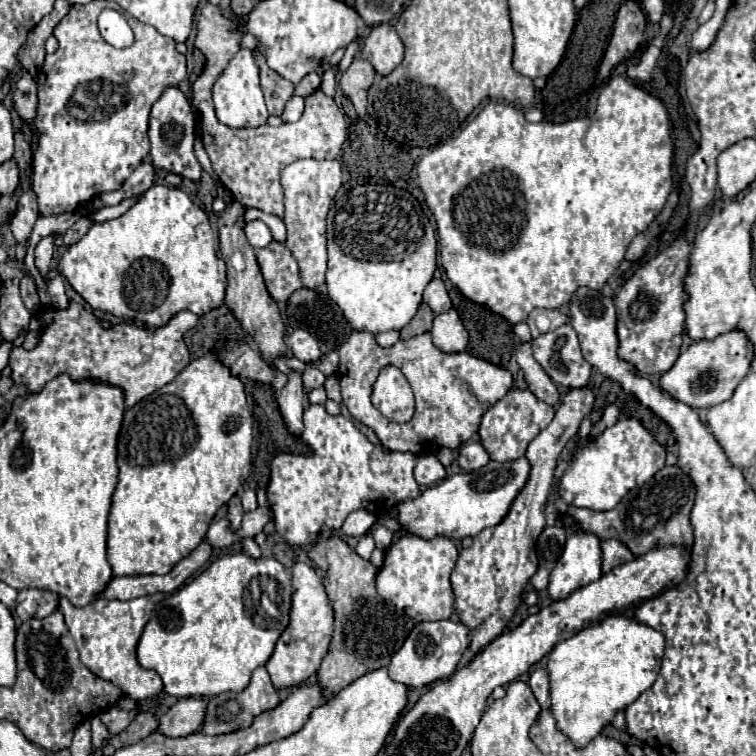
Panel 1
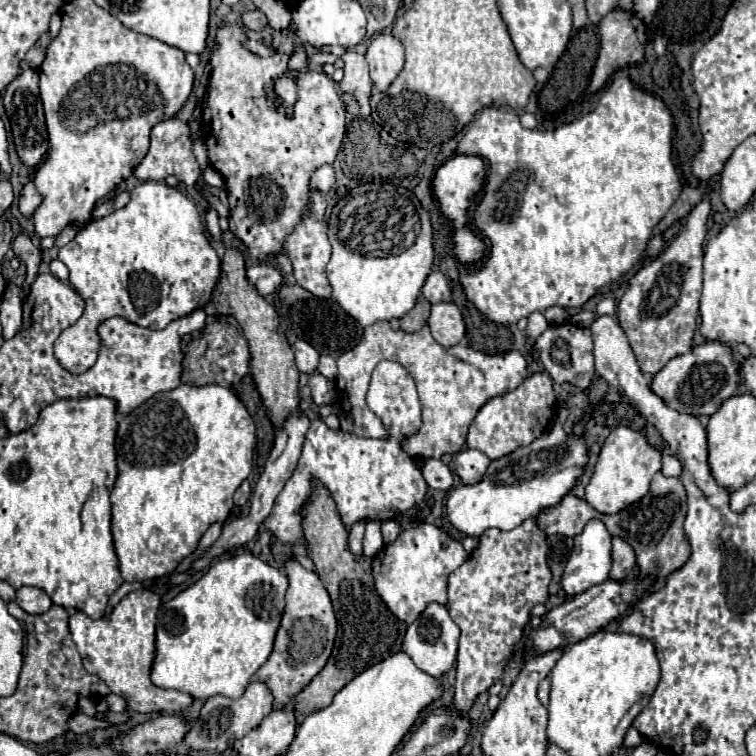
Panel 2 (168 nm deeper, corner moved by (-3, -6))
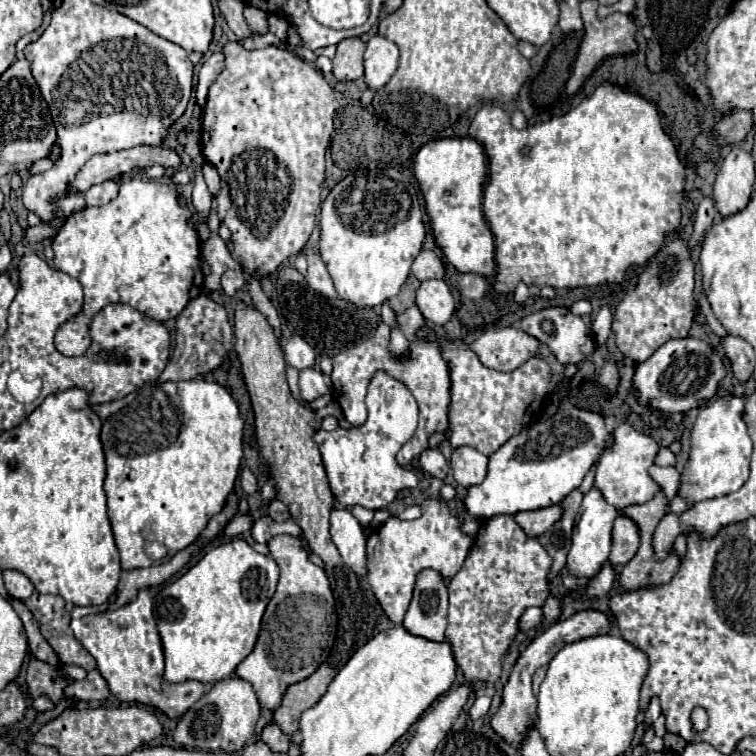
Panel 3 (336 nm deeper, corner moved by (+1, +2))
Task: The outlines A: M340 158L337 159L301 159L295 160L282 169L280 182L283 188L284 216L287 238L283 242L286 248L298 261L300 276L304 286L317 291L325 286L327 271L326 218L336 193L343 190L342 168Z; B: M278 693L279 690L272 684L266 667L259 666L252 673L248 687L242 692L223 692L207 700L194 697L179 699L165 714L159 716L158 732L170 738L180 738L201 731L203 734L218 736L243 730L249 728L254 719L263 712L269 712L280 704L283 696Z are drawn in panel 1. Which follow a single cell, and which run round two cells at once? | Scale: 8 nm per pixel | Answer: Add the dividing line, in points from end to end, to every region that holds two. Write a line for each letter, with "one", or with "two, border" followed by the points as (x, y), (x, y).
A: one
B: two, border (206, 700), (205, 715), (202, 730)

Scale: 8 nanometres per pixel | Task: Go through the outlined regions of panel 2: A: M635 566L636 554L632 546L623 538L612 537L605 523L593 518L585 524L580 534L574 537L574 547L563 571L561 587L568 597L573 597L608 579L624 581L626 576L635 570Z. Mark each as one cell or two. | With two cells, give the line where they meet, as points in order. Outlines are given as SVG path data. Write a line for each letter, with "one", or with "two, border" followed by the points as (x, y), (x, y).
A: two, border (612, 537), (611, 558), (609, 578)

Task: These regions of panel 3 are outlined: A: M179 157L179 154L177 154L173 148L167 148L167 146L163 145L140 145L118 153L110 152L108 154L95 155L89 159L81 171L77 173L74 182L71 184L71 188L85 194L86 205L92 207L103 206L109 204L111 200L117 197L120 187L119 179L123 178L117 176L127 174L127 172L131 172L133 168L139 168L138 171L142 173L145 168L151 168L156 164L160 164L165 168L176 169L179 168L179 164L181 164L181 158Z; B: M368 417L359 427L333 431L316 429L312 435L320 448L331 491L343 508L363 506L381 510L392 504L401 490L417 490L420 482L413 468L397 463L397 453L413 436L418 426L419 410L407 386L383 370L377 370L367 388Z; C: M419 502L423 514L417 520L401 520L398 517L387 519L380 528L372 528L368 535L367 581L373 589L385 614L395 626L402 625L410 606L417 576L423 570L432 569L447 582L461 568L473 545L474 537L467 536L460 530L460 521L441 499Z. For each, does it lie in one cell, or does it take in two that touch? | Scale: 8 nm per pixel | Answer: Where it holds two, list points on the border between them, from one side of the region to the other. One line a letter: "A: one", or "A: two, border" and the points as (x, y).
A: two, border (118, 180), (107, 179), (94, 183), (83, 192)
B: one
C: one

